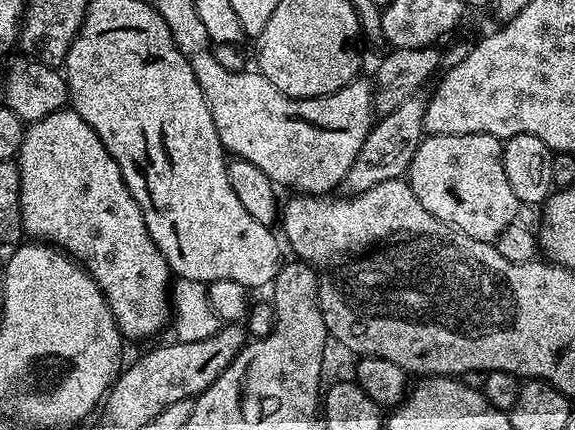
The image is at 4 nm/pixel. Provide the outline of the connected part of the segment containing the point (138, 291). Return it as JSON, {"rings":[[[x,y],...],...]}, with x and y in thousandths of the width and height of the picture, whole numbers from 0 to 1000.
{"rings":[[[111,253],[97,258],[94,265],[77,277],[63,277],[52,288],[45,302],[40,337],[30,363],[30,386],[33,409],[37,412],[37,440],[33,456],[37,458],[40,486],[40,526],[49,540],[54,537],[56,549],[73,551],[77,558],[90,560],[94,567],[104,570],[129,595],[139,598],[146,593],[150,619],[157,635],[172,656],[172,665],[179,672],[179,684],[184,686],[188,702],[193,709],[193,726],[200,733],[200,744],[207,758],[209,772],[216,781],[238,788],[245,779],[263,779],[273,772],[294,742],[294,660],[301,649],[301,633],[292,621],[283,591],[273,579],[273,570],[266,560],[266,551],[259,542],[259,533],[252,523],[252,505],[245,495],[245,486],[238,477],[238,467],[228,456],[228,442],[217,430],[210,393],[203,384],[203,374],[197,374],[197,365],[183,347],[183,337],[176,328],[176,319],[169,319],[165,302],[157,295],[148,279],[137,267],[136,258]]]}

